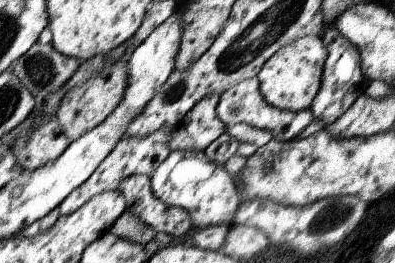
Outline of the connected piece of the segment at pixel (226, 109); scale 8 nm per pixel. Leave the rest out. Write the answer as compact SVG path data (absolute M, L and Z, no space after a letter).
M255 77L243 80L219 96L216 116L225 124L226 129L237 123L246 123L251 127L271 130L275 141L292 141L314 120L310 108L294 112L270 106L261 95L259 82Z

